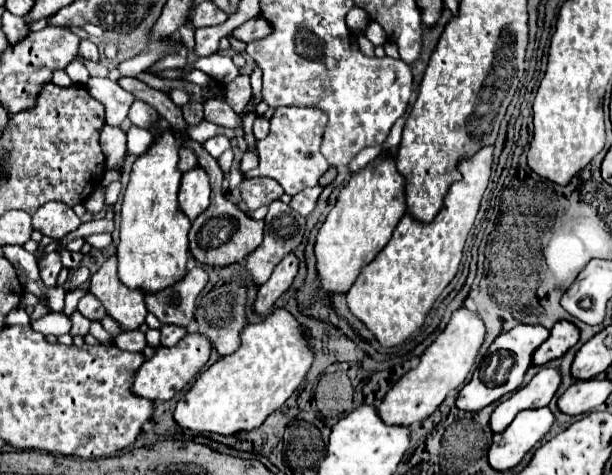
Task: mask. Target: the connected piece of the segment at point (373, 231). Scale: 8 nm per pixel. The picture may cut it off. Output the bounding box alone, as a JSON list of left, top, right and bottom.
[315,156,405,296]

